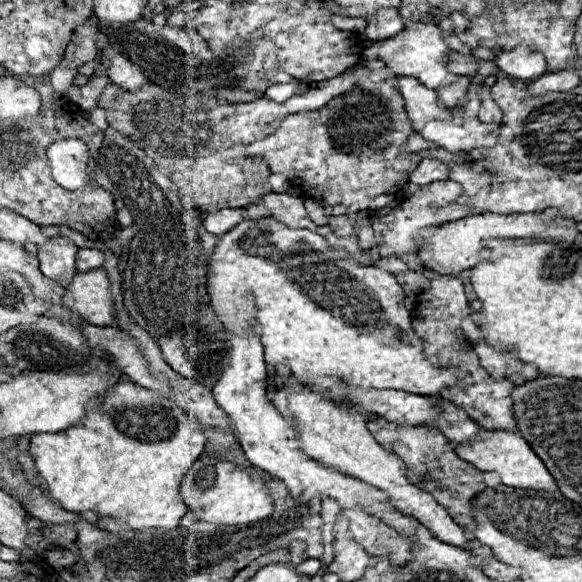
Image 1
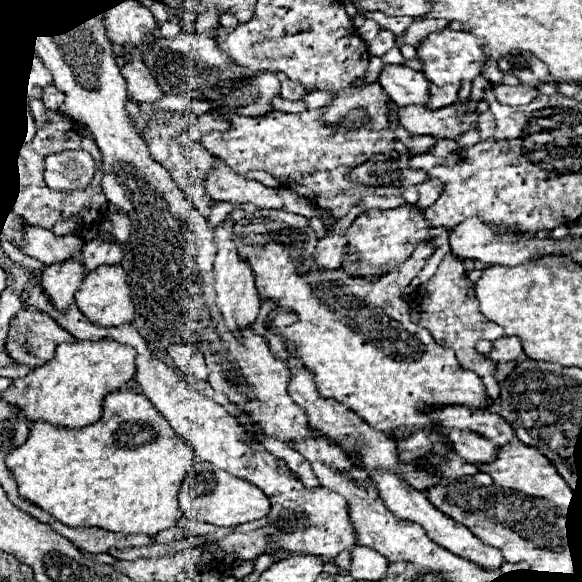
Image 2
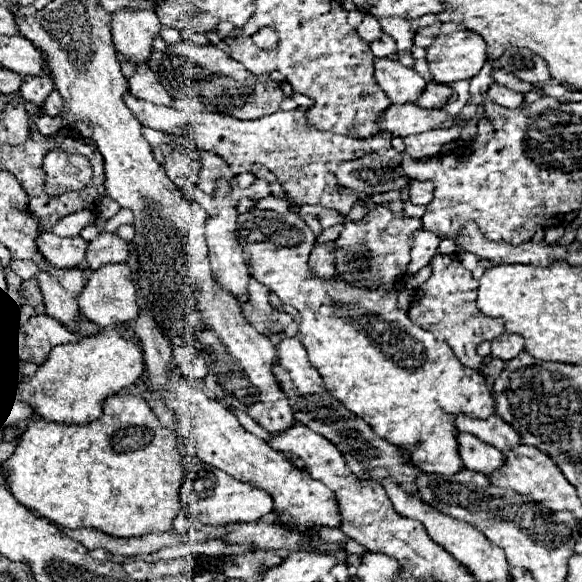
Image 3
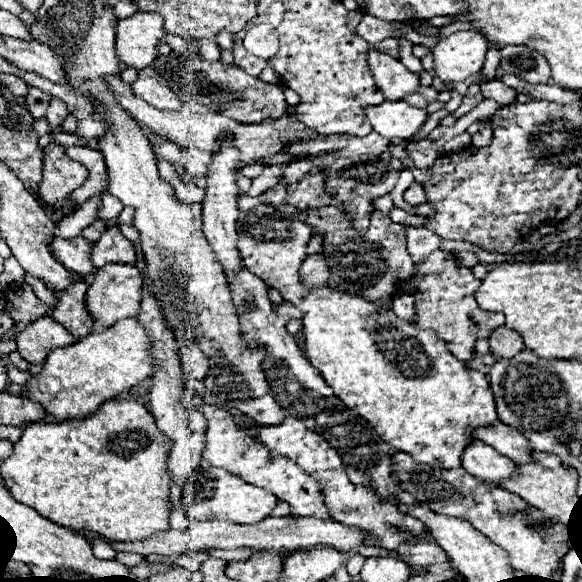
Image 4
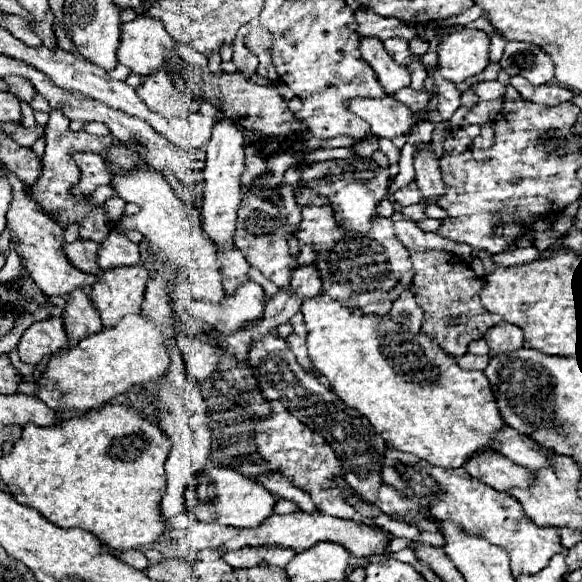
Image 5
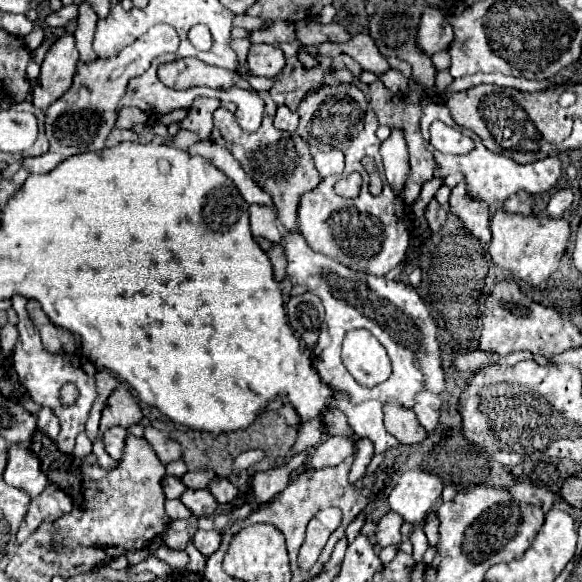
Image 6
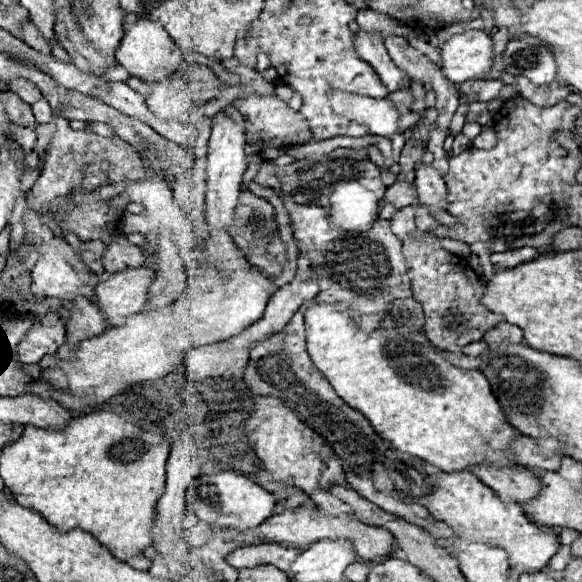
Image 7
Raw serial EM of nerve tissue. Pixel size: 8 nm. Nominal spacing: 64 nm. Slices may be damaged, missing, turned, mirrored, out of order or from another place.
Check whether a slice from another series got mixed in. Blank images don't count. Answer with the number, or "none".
6

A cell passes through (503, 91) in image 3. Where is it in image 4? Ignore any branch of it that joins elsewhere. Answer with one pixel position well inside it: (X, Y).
(495, 90)

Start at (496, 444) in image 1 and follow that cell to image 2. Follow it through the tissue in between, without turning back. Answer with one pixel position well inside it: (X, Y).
(521, 467)

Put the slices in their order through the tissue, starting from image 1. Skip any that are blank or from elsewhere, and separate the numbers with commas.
1, 2, 3, 4, 5, 7

